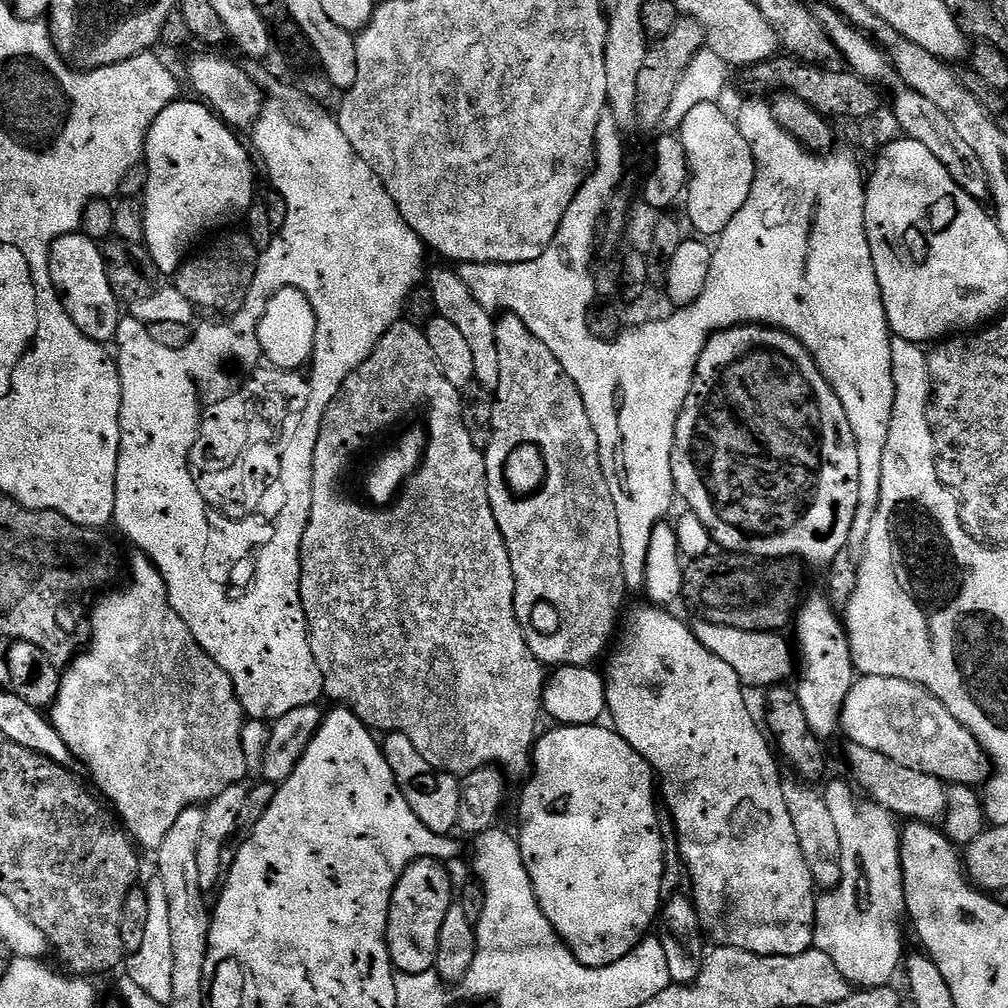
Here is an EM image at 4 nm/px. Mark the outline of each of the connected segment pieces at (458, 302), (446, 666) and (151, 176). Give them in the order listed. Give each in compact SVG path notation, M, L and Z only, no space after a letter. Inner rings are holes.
M436 268L427 273L427 283L434 294L434 306L439 315L446 317L454 326L458 326L458 331L466 338L466 343L470 346L472 357L474 357L475 383L482 388L495 390L499 384L498 370L498 338L496 337L496 320L493 313L487 312L474 298L470 286L462 282L459 271L448 268Z
M406 318L397 319L396 323L390 326L390 330L386 330L370 358L366 358L366 362L362 362L358 370L350 374L350 378L346 378L346 382L340 386L339 394L324 411L318 442L314 446L312 509L300 547L300 601L308 623L308 641L318 662L318 670L322 670L324 696L327 699L336 700L332 702L350 709L370 729L381 727L388 733L406 734L406 738L414 742L414 750L418 750L418 754L422 754L422 758L426 758L430 766L448 772L451 776L463 778L479 768L495 766L503 771L509 781L523 781L534 764L534 749L538 739L536 727L540 724L544 707L546 668L531 653L524 636L524 628L516 617L514 571L511 570L506 542L499 532L494 510L490 506L484 455L464 421L464 397L461 389L446 382L438 366L438 358L434 358L434 350L430 350L427 331L421 325L410 323ZM419 408L428 411L424 458L420 461L420 467L408 477L395 501L387 506L373 506L368 502L359 504L358 501L351 500L344 493L340 476L347 474L348 467L352 464L352 455L362 451L367 440L382 435L387 428L392 428L399 420L406 419L408 412L416 412Z
M177 98L172 101L170 106L166 106L162 110L162 114L158 114L158 118L154 118L154 122L150 126L147 136L144 138L143 159L146 161L148 181L144 187L144 195L142 197L144 201L144 213L146 214L146 234L144 235L143 245L147 248L150 258L154 258L154 266L160 272L161 277L164 278L175 277L176 273L180 270L181 264L184 263L189 253L193 251L192 243L203 232L208 232L211 228L220 228L223 224L228 224L231 220L238 219L243 212L247 213L254 203L254 197L252 197L252 160L248 157L249 149L246 147L246 144L246 149L244 149L243 142L236 137L239 135L229 125L225 124L207 104L197 102L195 99L192 99L193 101L184 99Z

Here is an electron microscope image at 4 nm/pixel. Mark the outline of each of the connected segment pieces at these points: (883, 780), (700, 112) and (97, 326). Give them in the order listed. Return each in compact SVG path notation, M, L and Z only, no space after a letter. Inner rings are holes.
M849 743L848 764L852 767L851 779L858 785L871 803L882 806L897 818L908 822L936 822L948 810L949 785L937 776L922 774L918 770L910 770L910 766L902 766L894 762L894 758L886 758L886 754L878 754L878 750L870 750L867 746Z
M716 102L694 106L681 122L678 135L688 159L686 201L688 220L696 231L693 233L704 238L719 237L726 226L730 226L734 214L746 206L746 198L750 198L756 177L756 159L752 157L746 138L742 138L739 123L726 118Z
M80 230L60 236L48 250L48 269L52 285L56 287L56 293L64 303L66 314L70 314L74 326L78 326L86 338L96 340L99 344L107 345L115 341L122 304L110 286L101 245Z

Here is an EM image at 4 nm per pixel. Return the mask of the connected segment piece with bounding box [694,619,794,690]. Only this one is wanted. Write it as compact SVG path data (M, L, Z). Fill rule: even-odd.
M697 619L694 631L698 642L710 650L717 658L722 658L726 666L734 669L745 689L761 688L767 690L777 684L785 683L794 672L794 648L787 644L783 635L774 632L751 632L750 630L734 630L730 626L709 624L708 621Z

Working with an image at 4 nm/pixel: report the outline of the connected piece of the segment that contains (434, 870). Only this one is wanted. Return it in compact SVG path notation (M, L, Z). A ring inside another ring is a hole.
M436 858L416 860L394 886L388 911L388 953L396 972L422 974L436 967L438 934L446 922L446 910L454 903L452 880L443 866Z

